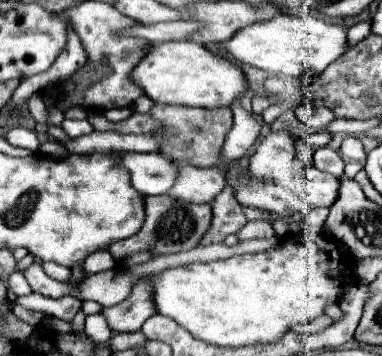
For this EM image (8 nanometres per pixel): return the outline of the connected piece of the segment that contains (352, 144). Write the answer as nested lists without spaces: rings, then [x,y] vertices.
[[[347,136],[340,148],[340,154],[357,161],[364,161],[366,153],[361,140],[356,136]]]

